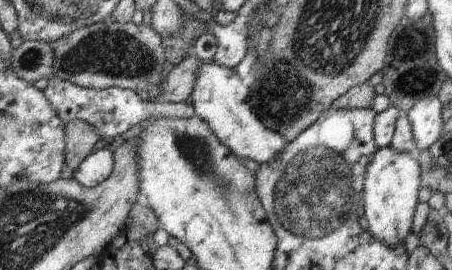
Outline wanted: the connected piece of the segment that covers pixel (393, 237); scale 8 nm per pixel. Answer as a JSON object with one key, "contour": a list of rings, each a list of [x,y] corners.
{"contour":[[[393,147],[377,149],[373,155],[372,161],[366,166],[363,185],[363,206],[364,216],[367,219],[368,231],[379,241],[387,246],[394,247],[403,243],[409,231],[412,230],[413,214],[415,206],[419,203],[418,192],[422,188],[422,178],[420,173],[420,164],[415,155],[396,151]]]}

